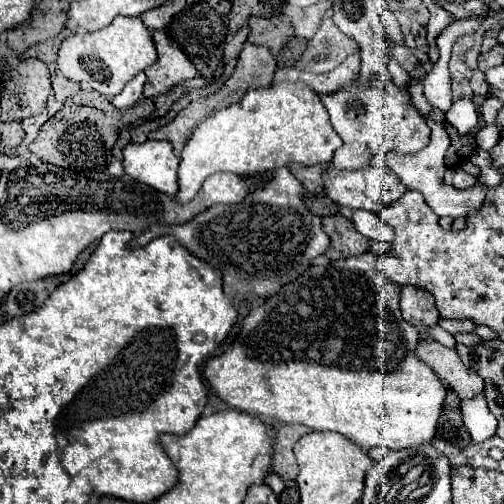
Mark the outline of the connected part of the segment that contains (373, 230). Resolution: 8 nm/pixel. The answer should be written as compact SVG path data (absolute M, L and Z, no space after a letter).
M354 210L352 220L354 220L354 224L356 224L356 230L369 240L391 242L395 236L392 226L386 226L376 212Z

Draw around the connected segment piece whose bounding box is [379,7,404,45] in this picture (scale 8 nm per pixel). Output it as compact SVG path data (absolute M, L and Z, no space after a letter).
M383 7L384 9L381 10L380 17L382 23L386 28L386 34L388 37L396 44L403 45L403 40L401 38L402 32L400 26L394 16L394 14L388 9L388 7Z

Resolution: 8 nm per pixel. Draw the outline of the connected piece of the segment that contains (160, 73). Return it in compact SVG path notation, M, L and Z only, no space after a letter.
M162 30L154 32L154 44L158 50L158 60L144 70L148 76L148 80L144 84L146 98L164 94L172 86L196 76L194 64Z

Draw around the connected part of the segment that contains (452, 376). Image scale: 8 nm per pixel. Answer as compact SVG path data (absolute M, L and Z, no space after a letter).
M418 340L416 356L426 362L434 374L452 388L460 398L472 398L474 394L480 394L484 388L484 380L468 370L454 348L446 348L436 340Z

